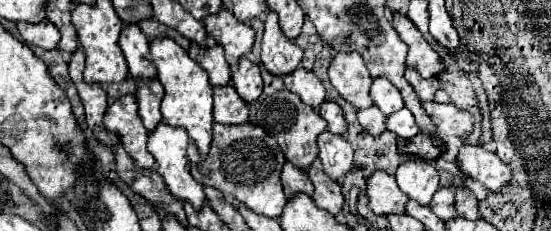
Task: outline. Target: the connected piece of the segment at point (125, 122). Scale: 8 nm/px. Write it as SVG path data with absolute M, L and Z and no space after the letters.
M133 94L121 96L113 104L109 104L103 116L103 126L121 138L121 144L127 150L127 154L141 168L151 168L155 164L153 156L147 150L149 132L141 124L141 118L137 114L137 100Z

